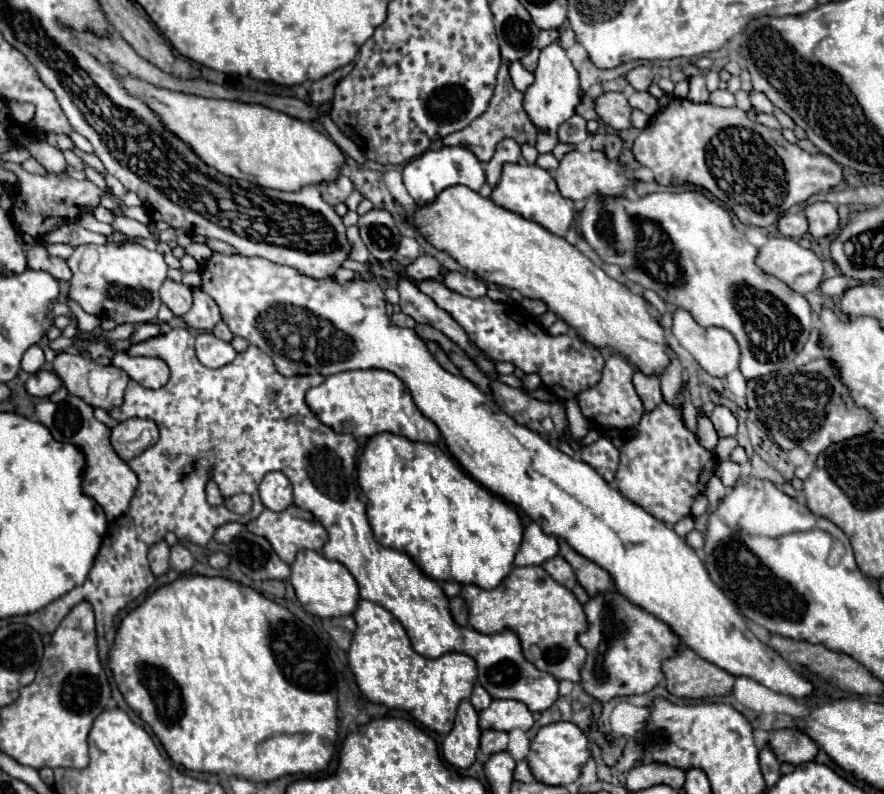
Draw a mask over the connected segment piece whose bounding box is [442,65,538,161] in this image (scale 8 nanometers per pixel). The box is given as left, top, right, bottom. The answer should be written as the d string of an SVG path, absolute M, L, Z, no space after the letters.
M502 65L500 71L498 71L498 83L496 83L494 95L492 95L490 105L488 105L488 109L484 111L484 115L480 115L478 119L474 119L466 129L446 135L446 137L442 139L444 145L462 145L462 147L468 147L480 161L490 161L492 155L494 155L496 143L498 143L500 139L504 139L504 137L512 137L512 139L516 139L518 143L534 143L538 131L536 131L536 127L532 125L532 121L528 119L528 115L526 115L526 111L524 111L524 107L522 107L522 97L524 97L524 93L520 93L520 91L512 85L508 67Z

